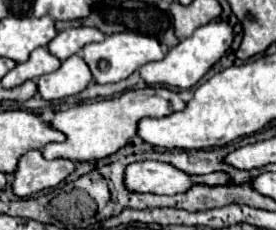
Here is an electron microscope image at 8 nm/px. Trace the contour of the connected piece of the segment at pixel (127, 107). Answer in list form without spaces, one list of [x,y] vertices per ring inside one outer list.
[[[144,87],[126,91],[120,97],[100,99],[94,103],[80,103],[66,111],[58,111],[52,127],[66,135],[64,143],[50,143],[42,149],[46,159],[72,159],[72,161],[96,161],[104,159],[118,149],[130,145],[130,139],[138,133],[138,121],[144,117],[166,117],[170,113],[186,109],[178,91],[168,87]]]

